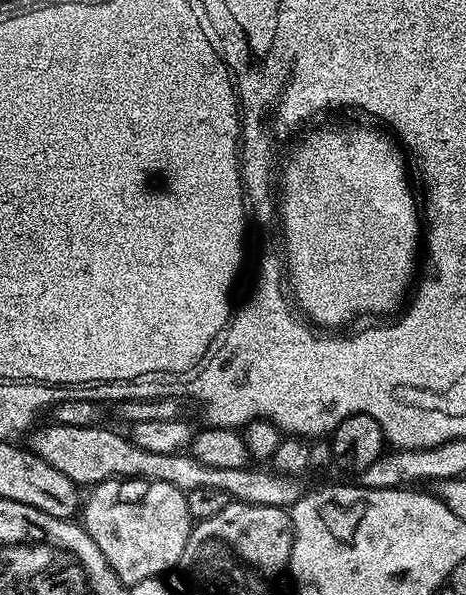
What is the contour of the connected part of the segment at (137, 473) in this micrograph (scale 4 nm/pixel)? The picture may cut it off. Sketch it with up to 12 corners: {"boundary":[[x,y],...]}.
{"boundary":[[52,422],[32,454],[90,489],[147,479],[184,493],[289,509],[303,479],[213,469],[190,453],[151,453],[106,425]]}

